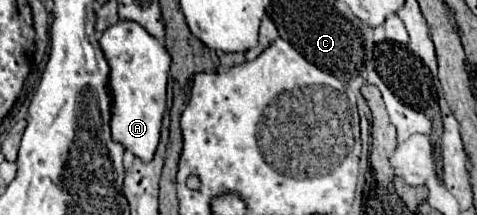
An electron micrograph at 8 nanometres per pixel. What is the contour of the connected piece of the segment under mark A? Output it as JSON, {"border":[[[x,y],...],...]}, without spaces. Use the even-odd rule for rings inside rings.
{"border":[[[119,20],[109,26],[99,40],[109,62],[109,90],[113,96],[111,134],[143,162],[149,162],[159,144],[159,130],[165,112],[165,90],[171,56],[165,46],[151,36],[143,26],[129,20]]]}

